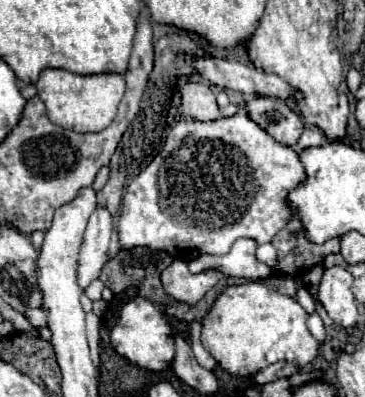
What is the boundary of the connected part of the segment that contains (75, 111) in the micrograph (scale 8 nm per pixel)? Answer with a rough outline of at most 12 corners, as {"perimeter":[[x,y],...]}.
{"perimeter":[[43,69],[49,121],[77,133],[111,125],[119,73]]}

